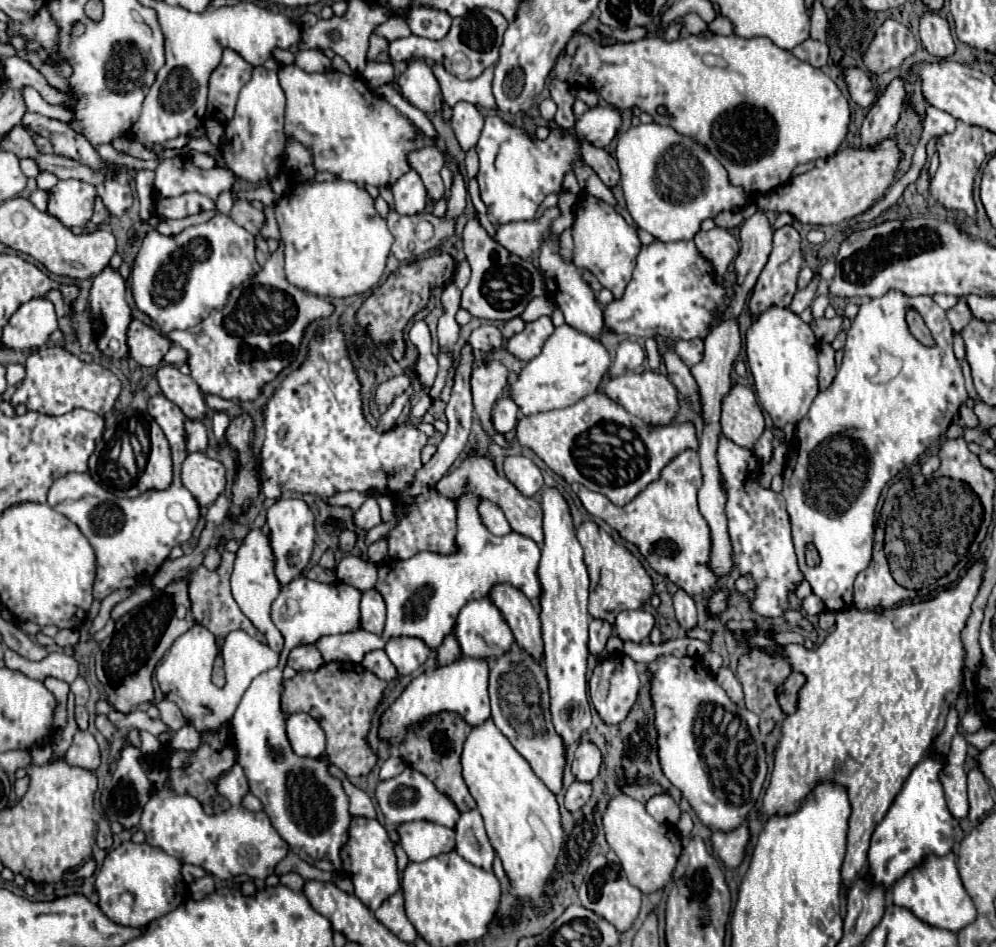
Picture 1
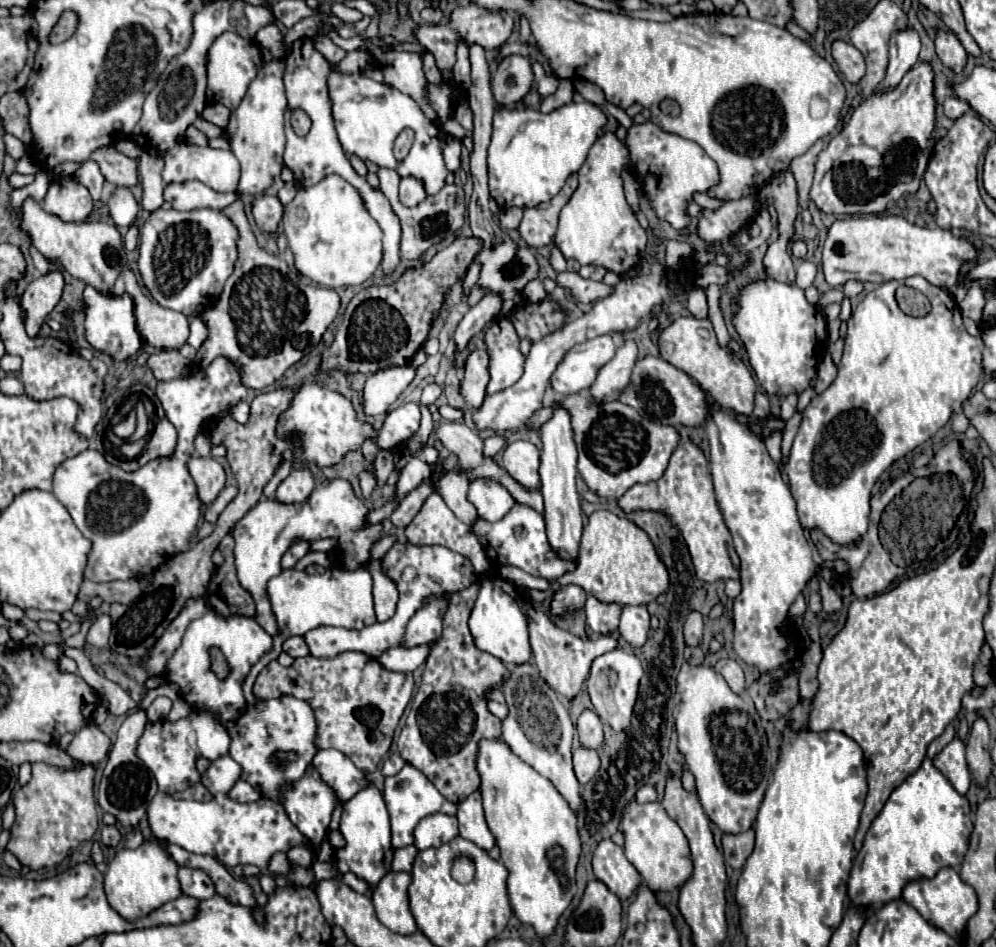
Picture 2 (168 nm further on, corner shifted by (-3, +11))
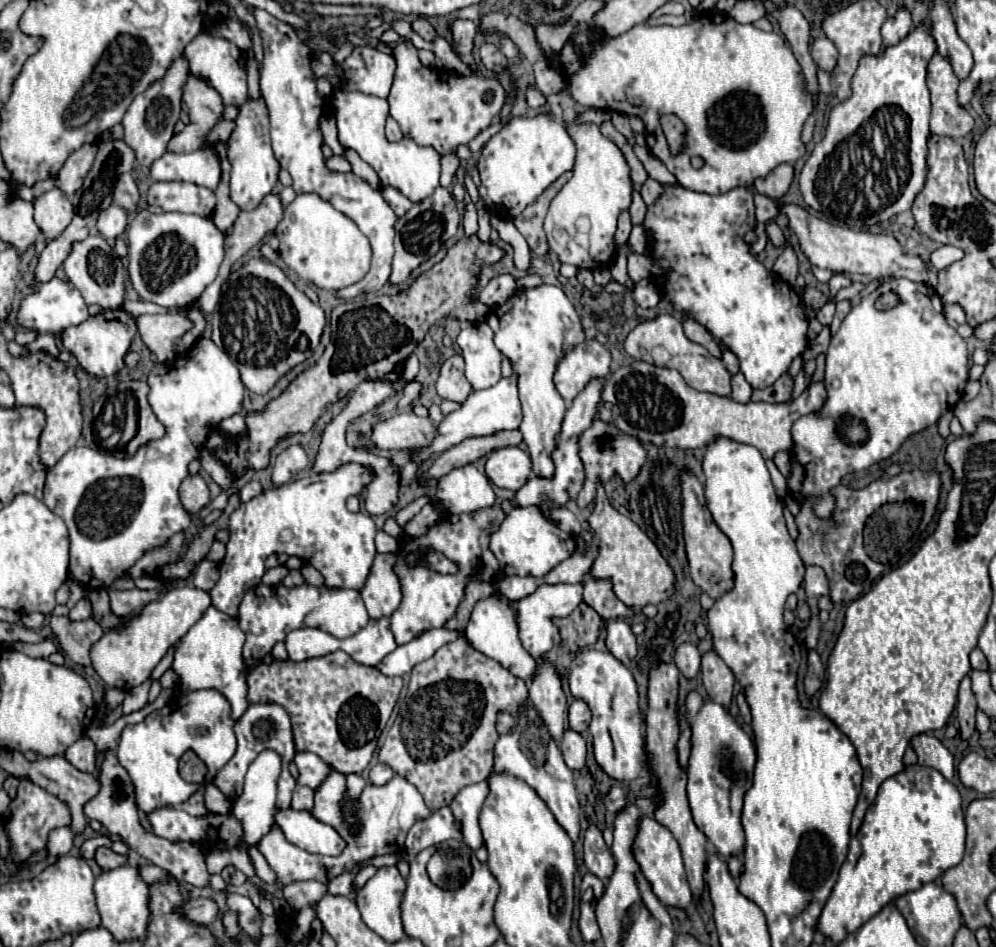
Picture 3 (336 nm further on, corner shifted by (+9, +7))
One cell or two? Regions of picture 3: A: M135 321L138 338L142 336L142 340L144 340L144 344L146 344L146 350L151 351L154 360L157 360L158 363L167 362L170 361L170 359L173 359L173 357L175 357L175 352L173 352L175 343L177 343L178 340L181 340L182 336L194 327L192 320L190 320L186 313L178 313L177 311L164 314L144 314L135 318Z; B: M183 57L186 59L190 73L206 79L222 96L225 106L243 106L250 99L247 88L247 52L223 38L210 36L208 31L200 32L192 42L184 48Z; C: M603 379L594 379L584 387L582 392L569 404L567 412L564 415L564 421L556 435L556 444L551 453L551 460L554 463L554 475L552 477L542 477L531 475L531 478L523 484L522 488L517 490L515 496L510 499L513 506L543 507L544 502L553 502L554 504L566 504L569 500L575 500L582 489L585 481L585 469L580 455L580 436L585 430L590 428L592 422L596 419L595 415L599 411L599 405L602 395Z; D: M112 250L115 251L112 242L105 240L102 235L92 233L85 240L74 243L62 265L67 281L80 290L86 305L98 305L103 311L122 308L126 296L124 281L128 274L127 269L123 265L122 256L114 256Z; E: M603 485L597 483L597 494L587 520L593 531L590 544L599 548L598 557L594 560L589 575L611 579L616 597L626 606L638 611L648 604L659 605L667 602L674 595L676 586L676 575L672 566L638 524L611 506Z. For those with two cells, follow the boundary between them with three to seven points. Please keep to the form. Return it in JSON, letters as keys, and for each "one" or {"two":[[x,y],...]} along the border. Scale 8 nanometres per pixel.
{"A":"one","B":"one","C":"one","D":"one","E":"one"}

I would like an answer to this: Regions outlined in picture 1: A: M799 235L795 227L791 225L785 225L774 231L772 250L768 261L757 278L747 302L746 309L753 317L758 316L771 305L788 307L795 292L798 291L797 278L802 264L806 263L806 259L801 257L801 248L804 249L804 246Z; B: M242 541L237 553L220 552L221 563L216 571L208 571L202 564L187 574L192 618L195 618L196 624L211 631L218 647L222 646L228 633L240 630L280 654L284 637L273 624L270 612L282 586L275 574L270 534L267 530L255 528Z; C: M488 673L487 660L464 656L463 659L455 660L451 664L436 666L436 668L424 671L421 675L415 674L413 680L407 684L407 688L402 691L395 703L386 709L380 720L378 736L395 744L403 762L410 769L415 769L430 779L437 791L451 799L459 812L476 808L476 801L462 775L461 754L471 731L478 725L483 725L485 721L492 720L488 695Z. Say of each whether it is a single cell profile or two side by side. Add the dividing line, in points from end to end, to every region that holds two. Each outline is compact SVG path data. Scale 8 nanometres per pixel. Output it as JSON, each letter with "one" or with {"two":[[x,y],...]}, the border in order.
{"A":"one","B":{"two":[[236,553],[232,573],[229,577],[232,598],[248,620],[261,633],[266,643]]},"C":{"two":[[473,728],[458,713],[452,710],[441,710],[423,718],[397,745]]}}

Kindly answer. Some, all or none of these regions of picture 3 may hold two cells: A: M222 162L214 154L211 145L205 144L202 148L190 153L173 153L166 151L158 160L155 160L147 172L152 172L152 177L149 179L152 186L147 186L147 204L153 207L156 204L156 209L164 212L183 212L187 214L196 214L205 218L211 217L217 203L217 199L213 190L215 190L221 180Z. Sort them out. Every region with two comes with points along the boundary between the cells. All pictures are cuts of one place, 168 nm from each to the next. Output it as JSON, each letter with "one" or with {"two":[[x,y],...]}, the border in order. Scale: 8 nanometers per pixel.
{"A":{"two":[[150,182],[153,180],[180,180],[198,183],[212,190]]}}

